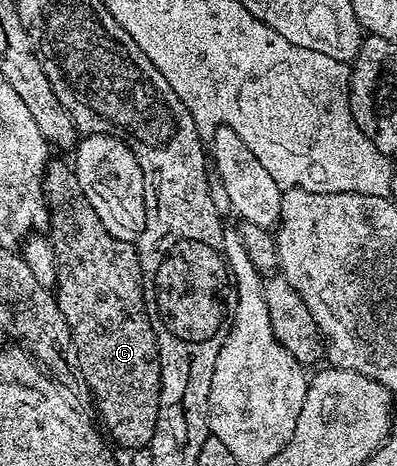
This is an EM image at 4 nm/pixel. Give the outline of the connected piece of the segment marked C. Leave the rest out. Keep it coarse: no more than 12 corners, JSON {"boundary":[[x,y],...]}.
{"boundary":[[73,166],[42,188],[58,308],[101,426],[149,448],[162,366],[137,246]]}

